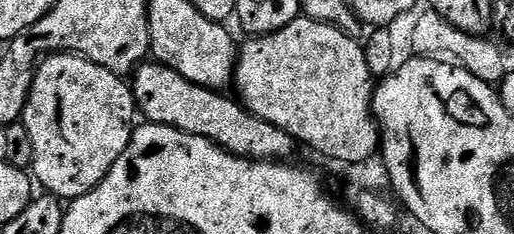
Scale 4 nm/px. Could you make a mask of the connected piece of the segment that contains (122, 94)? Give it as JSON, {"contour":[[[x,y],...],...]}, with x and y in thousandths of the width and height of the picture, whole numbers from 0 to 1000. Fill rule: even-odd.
{"contour":[[[103,226],[82,248],[68,299],[41,504],[41,530],[56,560],[56,598],[64,607],[58,735],[66,769],[74,786],[78,774],[97,838],[130,868],[165,838],[200,778],[220,697],[228,697],[243,628],[251,628],[255,577],[267,547],[263,500],[263,406],[253,359],[241,333],[220,321],[220,303],[204,303],[204,286],[146,226]]]}

